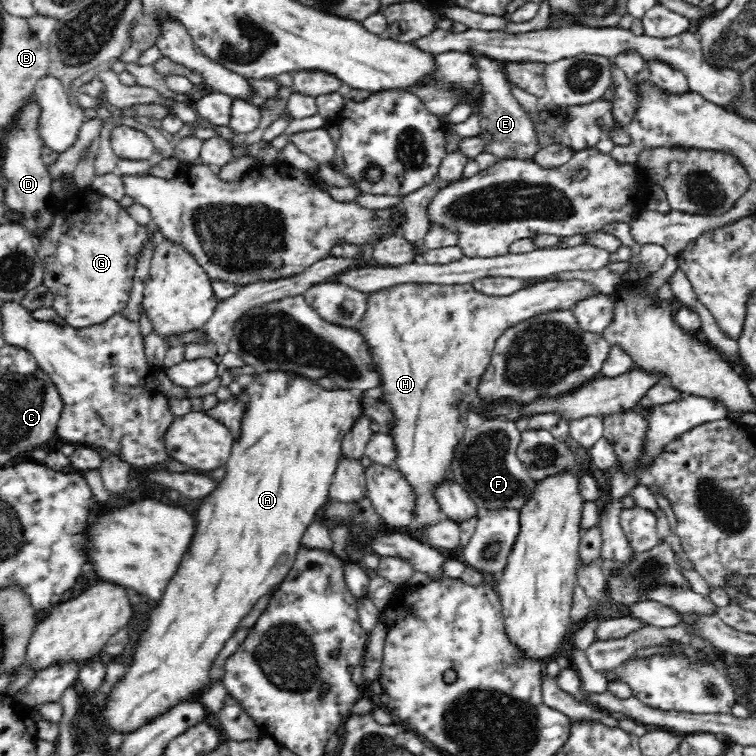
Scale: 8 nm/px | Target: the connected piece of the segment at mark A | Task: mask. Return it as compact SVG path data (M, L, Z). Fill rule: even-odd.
M260 368L252 374L251 384L246 385L241 393L241 396L247 399L247 409L242 417L240 438L235 442L231 450L231 456L224 462L226 464L225 477L203 499L204 502L202 502L202 506L196 514L196 538L192 540L192 550L188 550L188 554L184 554L184 562L180 564L180 570L174 574L174 578L170 579L170 584L164 592L164 598L158 601L158 606L152 610L148 628L142 632L142 636L138 638L138 644L134 648L134 654L132 654L134 660L128 666L124 678L120 682L116 682L116 686L112 688L112 694L106 698L106 708L98 716L98 724L102 720L106 720L106 726L112 728L118 734L134 733L135 730L142 729L144 725L151 724L152 721L163 717L163 714L170 713L176 705L183 704L184 701L197 699L198 695L196 694L210 686L212 666L215 665L216 658L219 657L226 641L238 630L240 623L252 610L254 604L258 604L258 600L262 596L265 596L286 578L294 565L296 554L301 548L304 531L314 522L314 518L320 515L322 508L329 501L329 486L340 462L340 446L344 436L352 430L359 418L366 417L368 421L371 421L367 414L363 414L363 406L367 405L366 400L369 393L374 394L374 399L380 401L380 404L386 404L386 395L383 394L383 391L380 393L379 389L371 392L346 389L339 389L338 392L326 392L316 381L296 373L268 371Z

